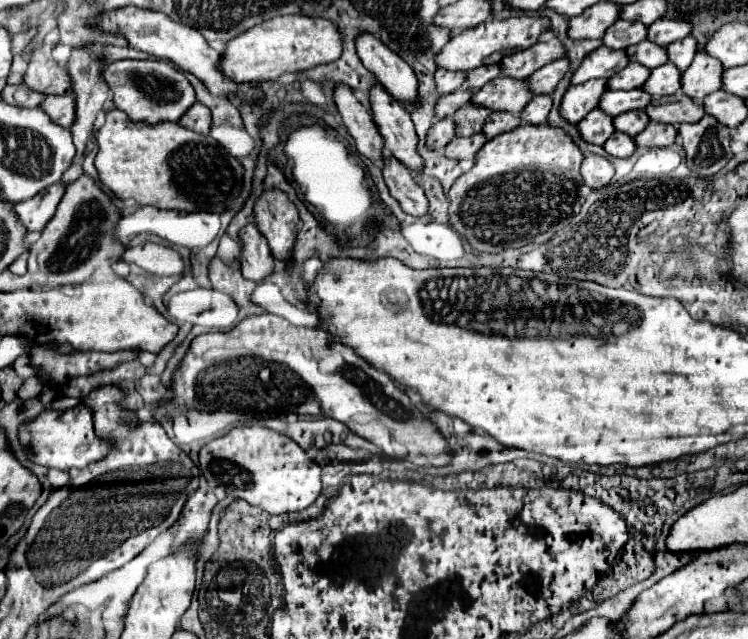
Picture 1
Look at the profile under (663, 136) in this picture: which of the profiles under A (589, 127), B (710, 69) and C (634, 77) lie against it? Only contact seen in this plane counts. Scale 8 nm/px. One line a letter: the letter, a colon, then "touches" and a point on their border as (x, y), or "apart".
A: apart
B: apart
C: apart

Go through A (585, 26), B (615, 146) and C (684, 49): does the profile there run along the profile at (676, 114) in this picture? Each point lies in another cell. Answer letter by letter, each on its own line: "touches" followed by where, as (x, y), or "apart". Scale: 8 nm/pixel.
A: apart
B: apart
C: apart

